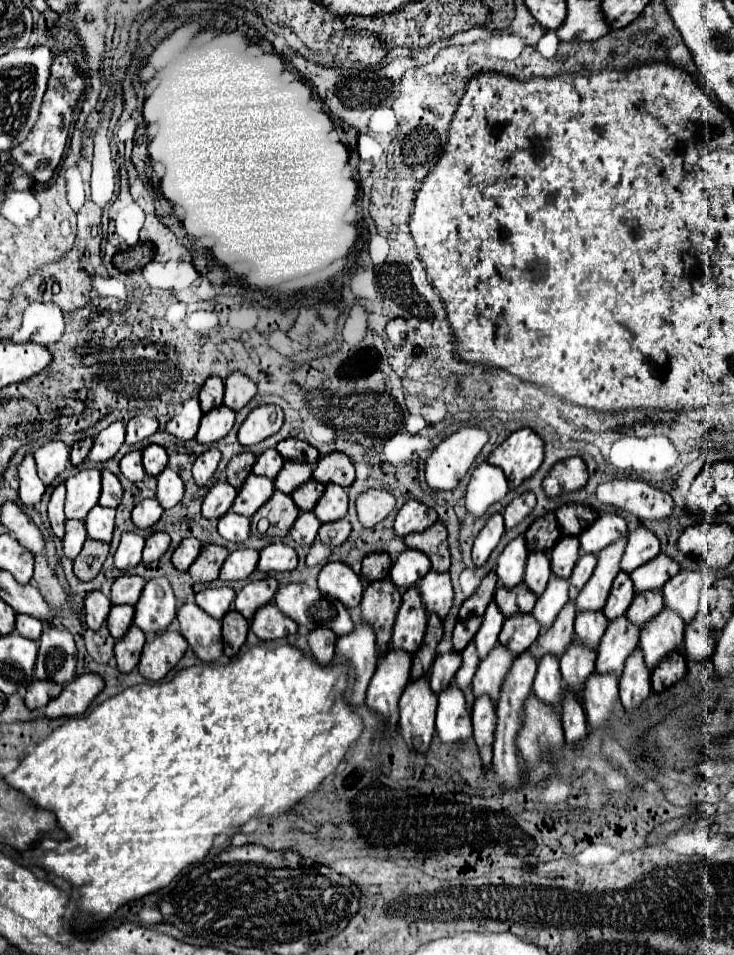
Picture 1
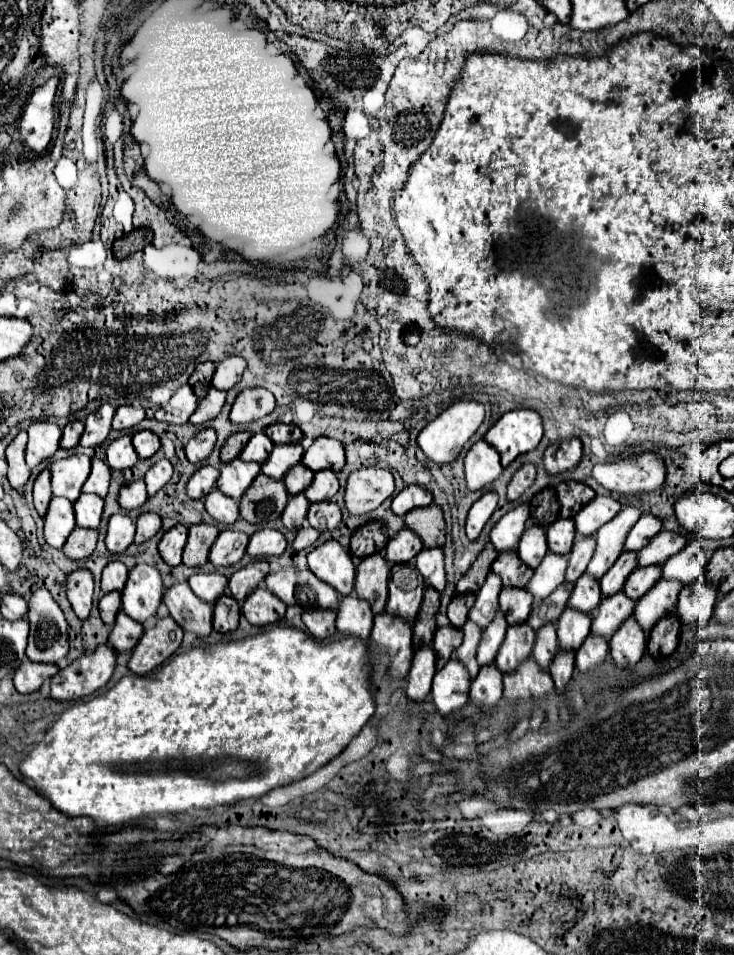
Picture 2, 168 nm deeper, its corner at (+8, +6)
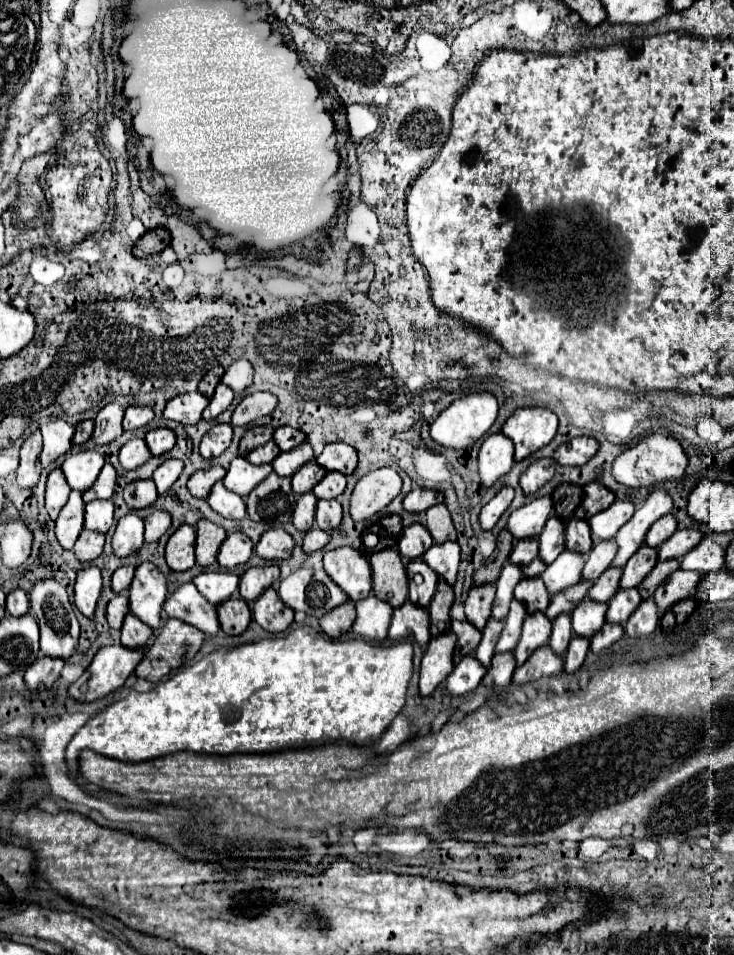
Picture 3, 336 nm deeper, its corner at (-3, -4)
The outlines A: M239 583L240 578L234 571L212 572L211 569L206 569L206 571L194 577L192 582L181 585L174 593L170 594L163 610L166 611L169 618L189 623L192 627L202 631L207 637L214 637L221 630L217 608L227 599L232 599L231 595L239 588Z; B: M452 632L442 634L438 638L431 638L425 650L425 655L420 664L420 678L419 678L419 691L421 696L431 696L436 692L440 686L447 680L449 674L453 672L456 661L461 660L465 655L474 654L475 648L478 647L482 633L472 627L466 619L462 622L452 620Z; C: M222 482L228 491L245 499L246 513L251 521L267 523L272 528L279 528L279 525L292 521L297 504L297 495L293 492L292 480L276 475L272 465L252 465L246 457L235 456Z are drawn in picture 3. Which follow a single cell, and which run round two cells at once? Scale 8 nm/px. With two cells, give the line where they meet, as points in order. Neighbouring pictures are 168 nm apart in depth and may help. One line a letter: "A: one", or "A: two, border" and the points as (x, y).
A: two, border (192, 582), (211, 603), (217, 606)
B: two, border (452, 632), (455, 636), (455, 661)
C: two, border (272, 472), (258, 485), (245, 499)

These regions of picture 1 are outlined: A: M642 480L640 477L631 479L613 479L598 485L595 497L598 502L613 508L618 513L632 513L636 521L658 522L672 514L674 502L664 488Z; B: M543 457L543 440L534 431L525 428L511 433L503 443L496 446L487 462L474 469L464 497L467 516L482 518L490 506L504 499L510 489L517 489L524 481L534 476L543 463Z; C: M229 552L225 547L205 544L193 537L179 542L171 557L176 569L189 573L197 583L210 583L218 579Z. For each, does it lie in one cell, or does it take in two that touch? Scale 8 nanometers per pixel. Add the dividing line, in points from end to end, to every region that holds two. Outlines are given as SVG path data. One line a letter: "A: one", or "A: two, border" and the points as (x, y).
A: one
B: two, border (486, 462), (497, 466), (501, 470), (509, 489)
C: two, border (204, 545), (189, 565), (187, 572)

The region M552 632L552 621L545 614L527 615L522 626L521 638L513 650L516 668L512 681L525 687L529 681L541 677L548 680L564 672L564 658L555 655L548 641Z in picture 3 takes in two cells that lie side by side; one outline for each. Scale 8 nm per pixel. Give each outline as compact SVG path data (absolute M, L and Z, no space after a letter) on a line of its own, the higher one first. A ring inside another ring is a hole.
M528 614L522 626L521 638L512 652L516 666L523 666L534 651L547 646L551 632L552 621L545 614Z
M549 645L539 647L523 666L516 666L512 681L523 688L525 683L537 681L541 677L548 680L550 676L558 676L564 672L563 664L564 658L555 655Z

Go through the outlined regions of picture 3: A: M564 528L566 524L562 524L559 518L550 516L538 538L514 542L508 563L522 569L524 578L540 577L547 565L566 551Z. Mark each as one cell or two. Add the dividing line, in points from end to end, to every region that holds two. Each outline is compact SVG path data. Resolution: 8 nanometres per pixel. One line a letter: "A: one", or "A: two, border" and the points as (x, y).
A: two, border (537, 538), (538, 557), (546, 565)

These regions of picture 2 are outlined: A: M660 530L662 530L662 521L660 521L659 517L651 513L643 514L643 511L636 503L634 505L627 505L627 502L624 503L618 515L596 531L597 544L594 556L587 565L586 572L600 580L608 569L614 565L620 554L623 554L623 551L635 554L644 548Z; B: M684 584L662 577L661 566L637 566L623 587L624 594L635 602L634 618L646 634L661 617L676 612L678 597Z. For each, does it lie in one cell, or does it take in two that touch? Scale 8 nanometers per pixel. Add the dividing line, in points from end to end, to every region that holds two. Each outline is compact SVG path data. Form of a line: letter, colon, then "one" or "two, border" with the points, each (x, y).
A: two, border (642, 513), (625, 536), (625, 550)
B: two, border (661, 576), (648, 590), (635, 602)

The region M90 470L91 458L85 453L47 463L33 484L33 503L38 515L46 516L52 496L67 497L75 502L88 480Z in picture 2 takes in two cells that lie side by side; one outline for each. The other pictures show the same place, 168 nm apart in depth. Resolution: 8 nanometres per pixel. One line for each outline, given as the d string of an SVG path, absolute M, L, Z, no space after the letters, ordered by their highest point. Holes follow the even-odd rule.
M85 453L69 455L47 463L47 467L51 474L53 496L67 497L71 502L75 502L90 475L91 458Z
M47 466L41 471L40 475L36 477L33 485L34 508L36 508L40 517L44 517L46 516L50 500L53 496L51 489L51 474Z

